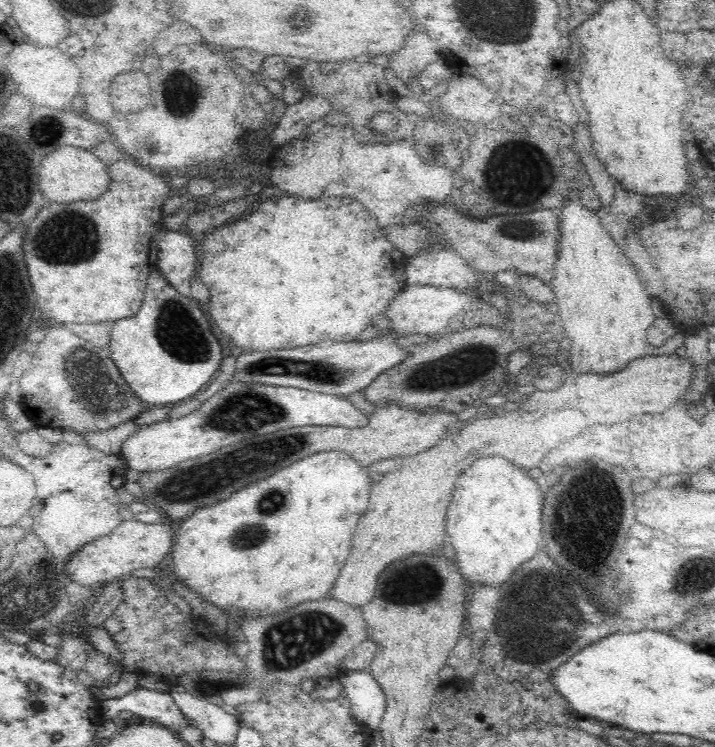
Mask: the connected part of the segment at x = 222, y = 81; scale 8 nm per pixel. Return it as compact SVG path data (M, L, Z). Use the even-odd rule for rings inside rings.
M186 44L162 56L162 64L158 66L158 70L150 72L148 78L154 96L152 104L140 112L116 114L108 122L108 130L114 136L116 144L122 148L121 151L126 158L136 160L141 167L149 168L157 174L166 174L168 171L183 178L196 172L206 161L213 163L216 159L224 159L235 150L234 145L237 145L238 138L246 130L246 99L251 83L249 80L240 80L228 66L226 58L210 52L206 46Z

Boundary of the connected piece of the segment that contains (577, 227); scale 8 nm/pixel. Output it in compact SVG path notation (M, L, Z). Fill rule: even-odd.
M574 195L556 215L560 216L560 236L550 285L559 306L562 335L572 340L572 358L568 358L572 360L572 370L576 374L608 374L620 370L631 360L660 354L658 348L645 339L646 330L657 318L651 307L652 298L646 294L648 291L640 283L631 260L603 228L596 211L588 210L586 203ZM626 338L630 340L632 354L626 350L626 358L604 358L606 354L618 354L616 350L624 354L624 348L628 348Z

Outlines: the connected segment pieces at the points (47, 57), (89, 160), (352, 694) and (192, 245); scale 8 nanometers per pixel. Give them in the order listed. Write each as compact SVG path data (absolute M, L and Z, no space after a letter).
M20 44L8 54L6 66L18 90L24 96L28 96L32 102L36 102L38 106L64 110L80 90L80 82L82 82L80 68L68 56L64 56L58 48Z
M62 146L48 154L40 164L40 188L44 196L52 202L70 203L81 200L97 199L107 191L110 184L107 165L100 161L88 149L75 148L75 146Z
M348 672L340 676L342 684L350 700L350 708L354 718L366 724L371 731L378 731L380 722L386 713L386 696L380 684L368 672Z
M165 227L156 236L157 266L161 275L178 292L191 296L190 278L198 265L196 244L198 239L181 230Z

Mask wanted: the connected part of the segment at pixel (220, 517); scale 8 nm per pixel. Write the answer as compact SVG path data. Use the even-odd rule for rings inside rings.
M329 450L306 456L306 458L302 458L302 460L298 460L298 462L294 462L294 464L290 464L290 466L278 470L278 472L274 472L272 476L266 476L266 480L262 478L262 480L258 480L254 484L248 484L246 488L240 488L228 500L216 502L216 504L212 504L212 506L208 506L204 510L196 510L188 520L184 520L180 524L180 528L178 528L176 542L171 550L176 582L180 584L180 580L182 580L186 586L190 586L192 590L196 590L202 596L206 596L208 602L216 604L218 608L222 608L222 610L226 610L230 614L266 616L266 614L278 614L278 612L282 612L282 610L286 610L290 606L306 602L306 600L320 600L334 586L334 580L338 578L338 572L342 570L342 564L346 562L346 558L350 554L352 536L356 532L358 520L368 510L368 500L370 500L370 470L366 466L358 464L358 460L354 460L350 454L344 451Z

